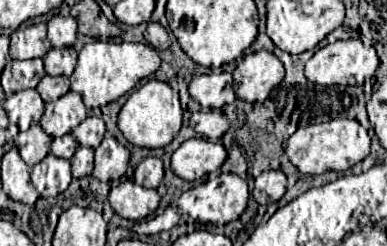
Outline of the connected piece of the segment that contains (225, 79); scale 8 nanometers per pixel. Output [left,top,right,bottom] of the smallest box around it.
[188,72,236,108]

